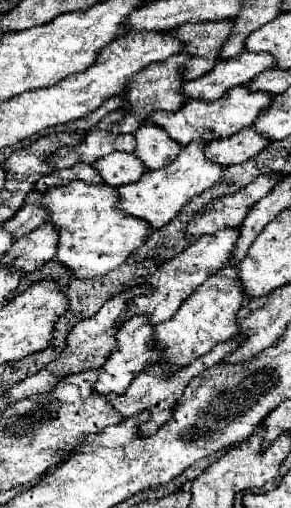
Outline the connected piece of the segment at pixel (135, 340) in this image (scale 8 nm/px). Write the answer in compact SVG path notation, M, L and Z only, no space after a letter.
M132 317L128 319L116 333L116 349L108 355L100 369L100 377L94 383L96 393L124 393L130 385L130 381L136 377L136 373L144 371L160 357L160 351L150 343L152 339L152 325L148 325L148 317Z

